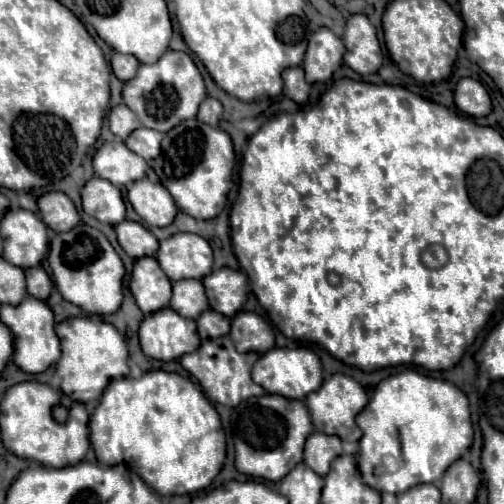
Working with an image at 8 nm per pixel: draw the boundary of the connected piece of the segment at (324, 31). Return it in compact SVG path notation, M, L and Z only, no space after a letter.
M319 28L309 36L307 54L303 60L305 78L309 84L325 82L341 66L345 44L329 28Z

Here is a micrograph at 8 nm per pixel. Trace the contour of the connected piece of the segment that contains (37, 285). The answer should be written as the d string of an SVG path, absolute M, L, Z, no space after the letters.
M35 266L35 268L25 270L25 276L27 276L27 292L33 298L47 300L51 294L51 288L53 288L53 282L47 276L47 272L41 266Z

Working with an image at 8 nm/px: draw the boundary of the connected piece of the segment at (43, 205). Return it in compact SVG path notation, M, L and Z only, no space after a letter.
M47 192L39 196L37 204L43 222L55 232L65 232L79 224L77 208L71 202L71 198L63 192Z

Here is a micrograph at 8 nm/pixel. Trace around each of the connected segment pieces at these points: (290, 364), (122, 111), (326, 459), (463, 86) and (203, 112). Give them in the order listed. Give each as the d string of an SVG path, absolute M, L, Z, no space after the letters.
M273 348L259 356L253 364L253 382L263 386L269 394L281 394L285 398L305 398L305 394L317 390L323 382L323 370L319 356L309 348Z
M117 104L111 108L109 126L115 136L125 140L133 130L137 130L137 126L141 126L141 122L137 122L137 116L133 114L133 110L129 110L125 104Z
M313 432L305 442L305 458L303 462L315 470L317 474L325 476L329 472L329 464L335 456L343 454L341 438L329 436L323 432Z
M461 78L455 86L455 104L469 116L487 116L491 112L491 98L481 82L473 78Z
M205 98L199 106L199 112L197 112L197 120L199 122L205 122L209 126L217 126L219 120L221 120L221 112L223 112L223 106L219 100L215 98Z

